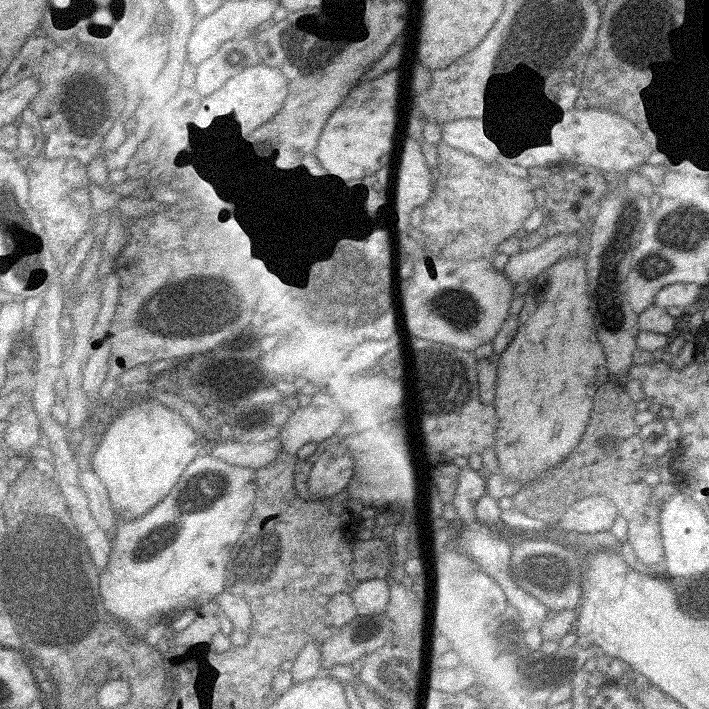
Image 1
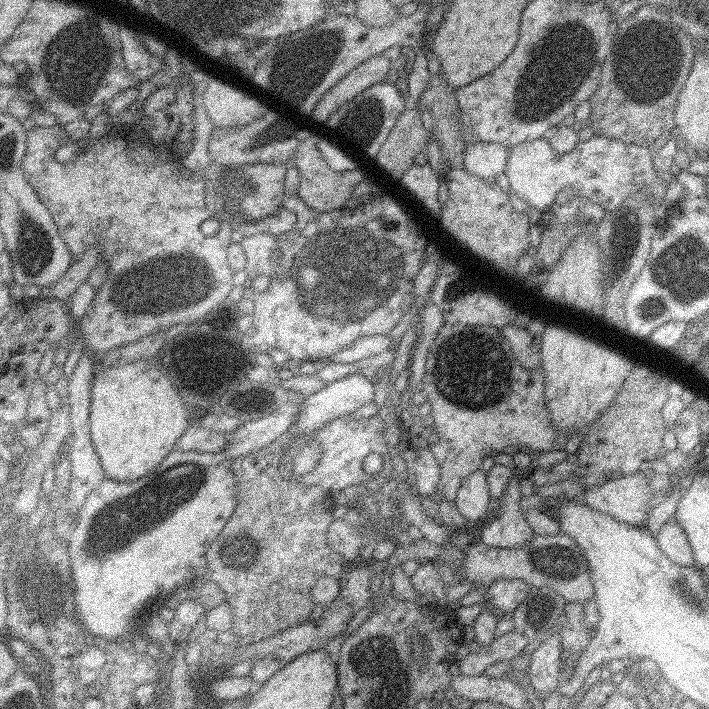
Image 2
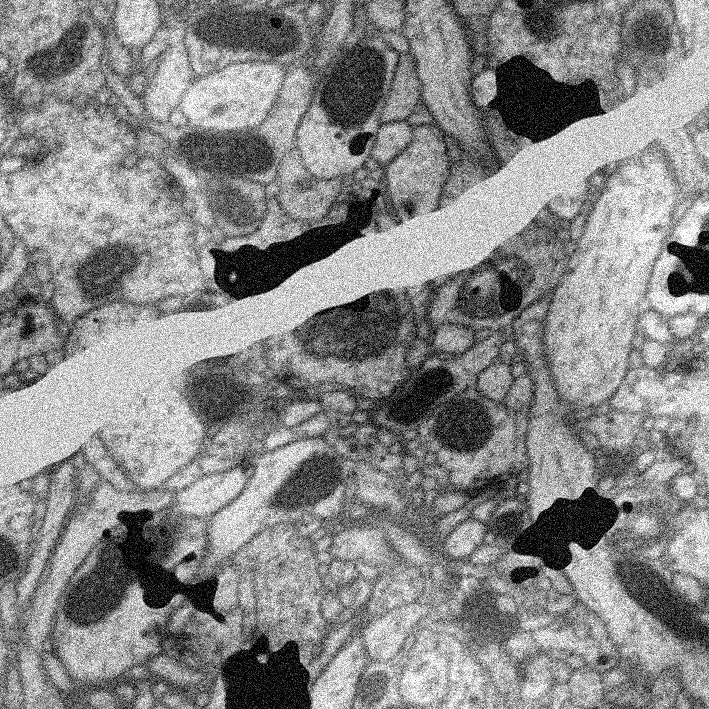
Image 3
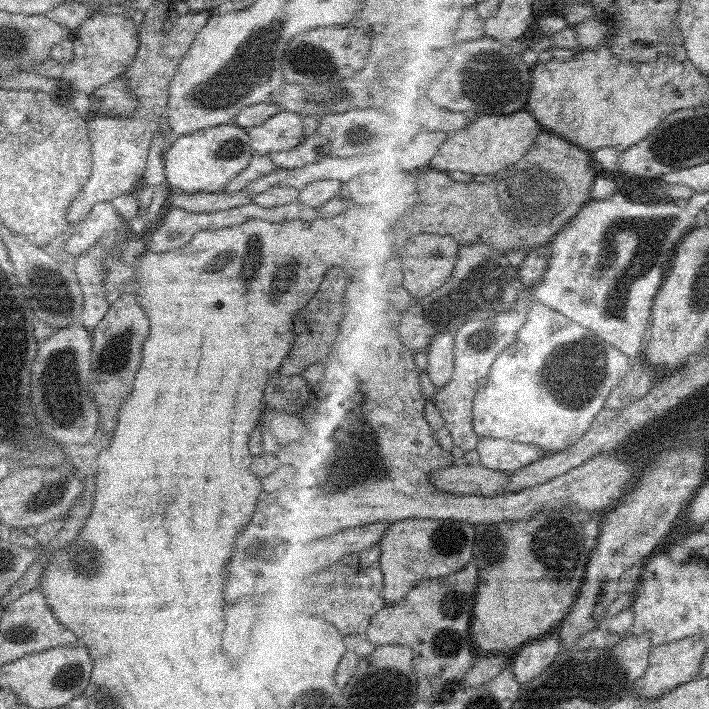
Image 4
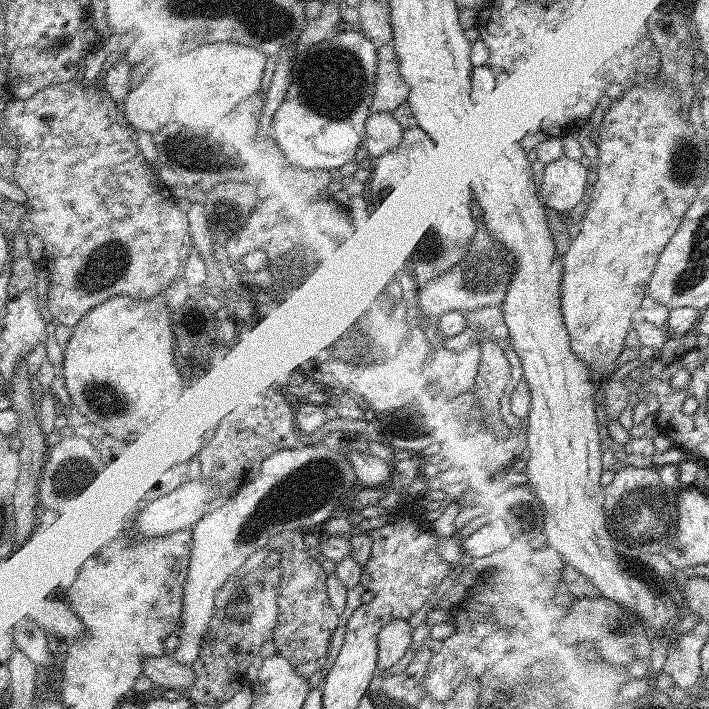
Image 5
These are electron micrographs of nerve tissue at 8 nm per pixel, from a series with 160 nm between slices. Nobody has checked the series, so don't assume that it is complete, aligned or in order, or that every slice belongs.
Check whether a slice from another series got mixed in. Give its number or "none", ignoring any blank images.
4

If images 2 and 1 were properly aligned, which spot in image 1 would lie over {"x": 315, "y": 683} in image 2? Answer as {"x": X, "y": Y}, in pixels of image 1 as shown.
{"x": 339, "y": 699}

